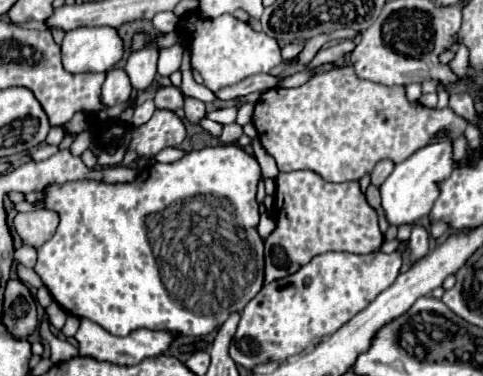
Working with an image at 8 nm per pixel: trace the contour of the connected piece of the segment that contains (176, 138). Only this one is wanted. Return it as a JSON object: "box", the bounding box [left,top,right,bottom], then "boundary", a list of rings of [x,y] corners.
{"box":[91,110,187,158],"boundary":[[[155,110],[155,114],[151,116],[149,122],[145,122],[143,126],[135,128],[131,124],[121,124],[117,120],[107,120],[107,122],[93,122],[91,124],[91,130],[95,134],[95,144],[99,150],[107,150],[111,146],[125,146],[127,150],[133,150],[137,152],[137,158],[151,158],[155,156],[157,152],[161,152],[163,148],[169,148],[169,146],[179,146],[187,132],[185,132],[185,124],[183,120],[173,112],[173,110]]]}

